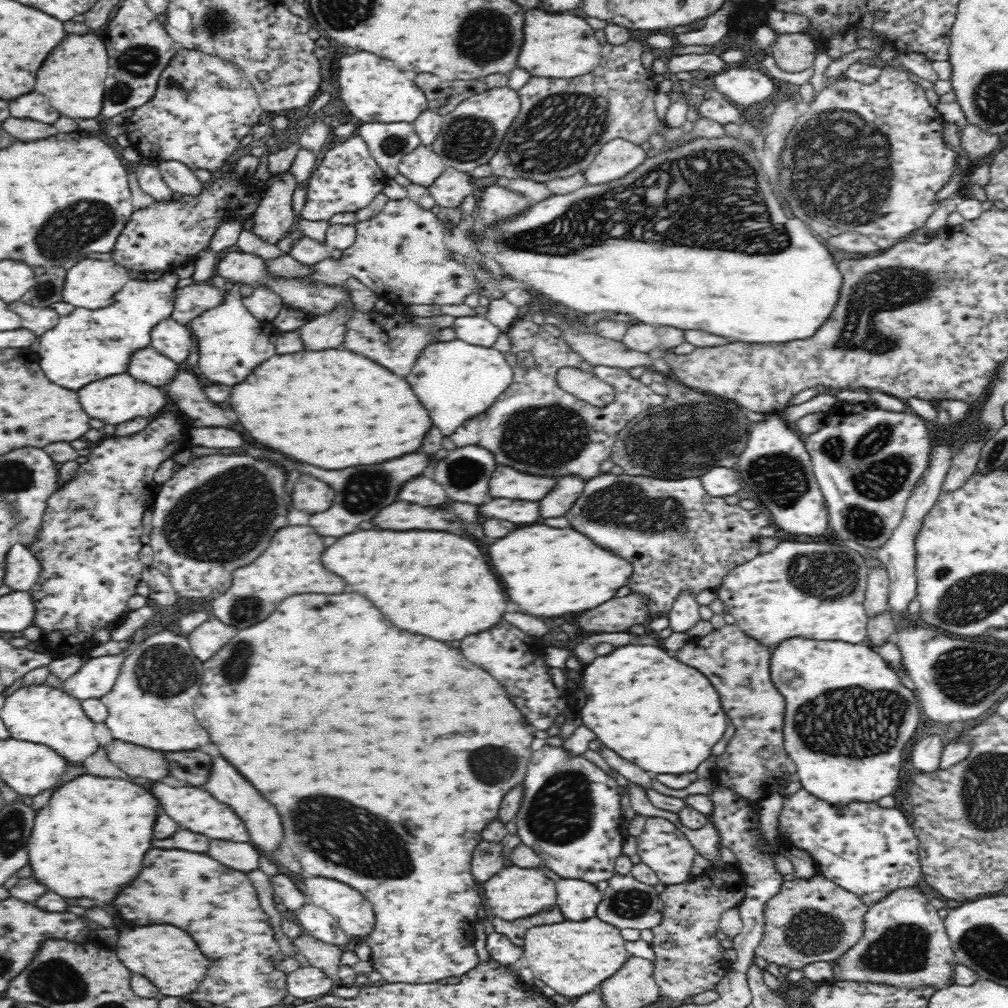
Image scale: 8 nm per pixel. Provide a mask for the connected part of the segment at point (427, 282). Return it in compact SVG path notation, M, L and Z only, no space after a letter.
M408 198L388 201L374 218L354 225L358 236L354 244L343 251L342 260L327 258L310 265L309 275L298 279L337 287L345 286L348 278L358 278L380 298L406 307L413 304L458 305L468 294L478 290L476 279L464 275L463 266L448 257L442 221Z

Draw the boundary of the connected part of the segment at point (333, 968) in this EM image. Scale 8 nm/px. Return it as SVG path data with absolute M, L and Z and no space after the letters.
M302 932L301 936L294 939L298 952L306 957L310 966L321 968L336 985L341 984L339 978L340 958L345 949L337 944L323 943L321 939Z

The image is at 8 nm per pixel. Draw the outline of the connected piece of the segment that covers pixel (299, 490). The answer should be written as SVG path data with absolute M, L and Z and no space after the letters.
M300 476L298 482L294 484L292 504L296 510L316 514L330 508L332 502L334 502L334 490L312 476Z

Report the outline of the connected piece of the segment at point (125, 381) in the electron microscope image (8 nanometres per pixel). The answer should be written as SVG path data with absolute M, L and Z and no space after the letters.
M130 374L107 376L106 380L96 380L92 384L86 384L77 393L82 400L84 412L90 418L102 420L104 424L122 424L122 422L128 422L134 418L152 418L166 406L166 396L160 388L138 382Z

